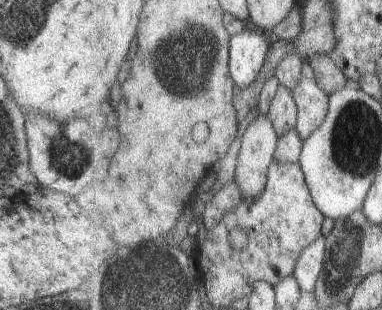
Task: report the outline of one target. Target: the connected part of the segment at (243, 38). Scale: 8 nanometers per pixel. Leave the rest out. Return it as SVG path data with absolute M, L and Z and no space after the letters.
M243 30L232 38L232 73L239 90L249 88L260 77L271 53L268 32Z

